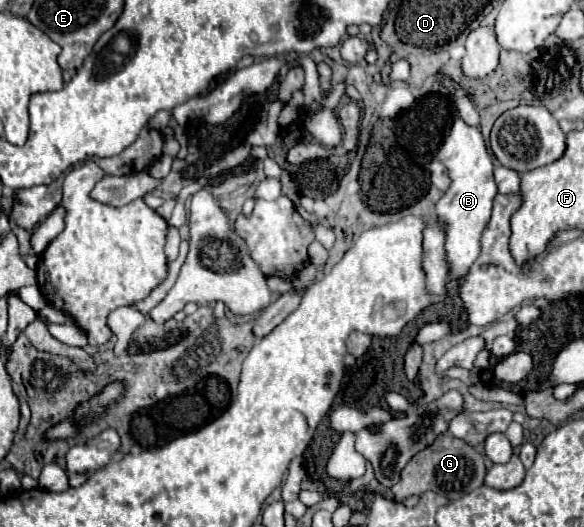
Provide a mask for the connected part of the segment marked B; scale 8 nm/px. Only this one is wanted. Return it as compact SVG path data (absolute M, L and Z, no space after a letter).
M459 117L453 121L449 135L437 153L437 159L449 169L449 177L451 177L451 187L437 201L435 217L443 225L445 235L447 235L445 251L447 251L447 261L451 265L449 295L455 297L457 279L467 273L469 265L479 255L479 237L491 217L493 197L497 195L497 185L493 179L493 159L485 147L479 127L469 127Z

